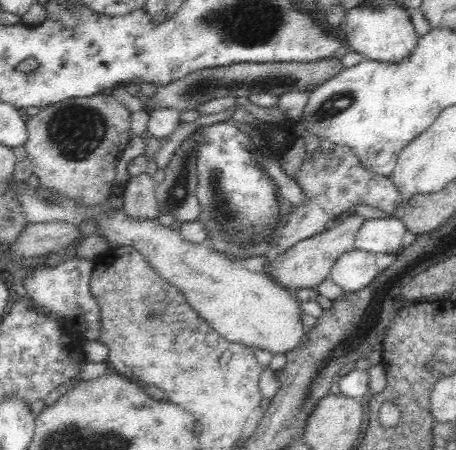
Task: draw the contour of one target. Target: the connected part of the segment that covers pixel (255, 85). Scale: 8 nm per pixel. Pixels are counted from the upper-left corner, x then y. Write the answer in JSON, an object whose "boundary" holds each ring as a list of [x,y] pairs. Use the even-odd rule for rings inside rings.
{"boundary":[[[324,58],[313,62],[270,62],[270,63],[232,63],[222,67],[199,69],[186,73],[186,77],[177,79],[158,87],[151,96],[139,94],[138,100],[142,104],[142,110],[152,111],[164,108],[178,109],[178,111],[192,110],[198,105],[204,104],[216,98],[226,96],[247,97],[250,93],[272,93],[275,96],[282,95],[286,91],[315,90],[321,83],[334,77],[342,70],[340,59]]]}

